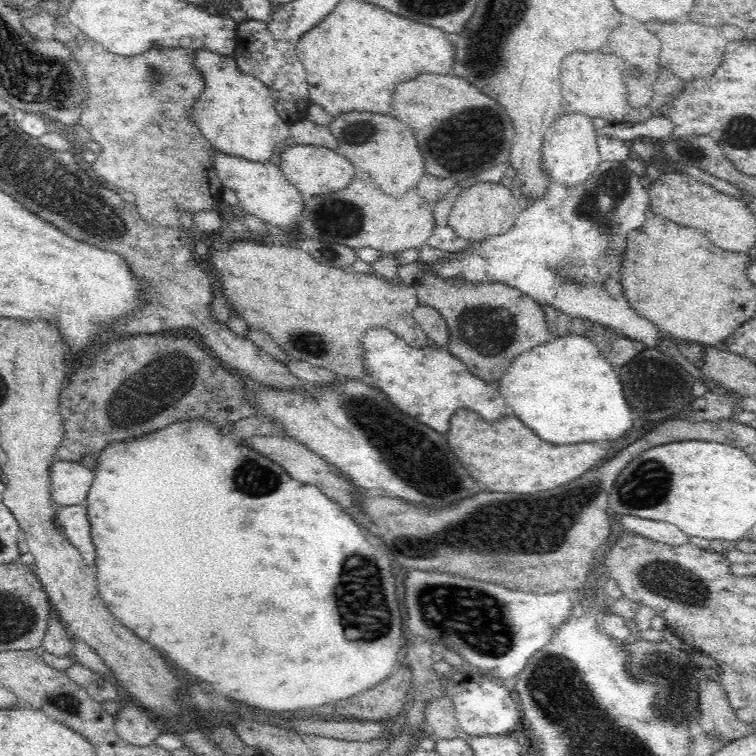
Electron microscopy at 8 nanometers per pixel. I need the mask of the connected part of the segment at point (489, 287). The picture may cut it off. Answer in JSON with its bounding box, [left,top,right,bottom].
[414,273,551,384]

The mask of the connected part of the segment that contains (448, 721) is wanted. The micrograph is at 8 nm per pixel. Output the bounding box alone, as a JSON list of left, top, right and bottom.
[425,698,463,739]

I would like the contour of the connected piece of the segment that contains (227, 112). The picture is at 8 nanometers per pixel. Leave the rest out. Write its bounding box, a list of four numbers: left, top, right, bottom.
[191,48,290,164]

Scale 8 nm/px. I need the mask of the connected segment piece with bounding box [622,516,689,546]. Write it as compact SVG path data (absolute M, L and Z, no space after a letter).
M622 516L622 524L626 530L634 534L651 538L652 540L671 544L672 546L688 543L689 536L680 532L676 526L666 524L666 522L654 522L654 520L644 520L644 518L632 518L632 516Z

